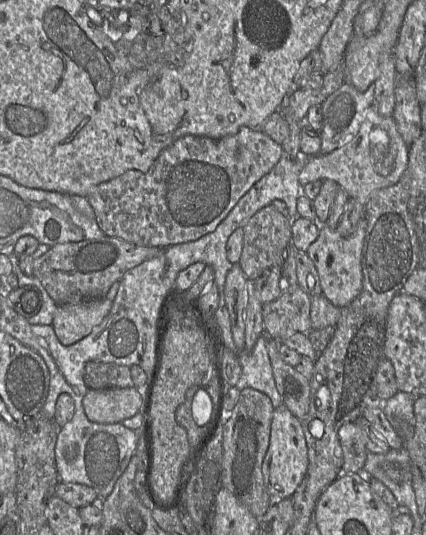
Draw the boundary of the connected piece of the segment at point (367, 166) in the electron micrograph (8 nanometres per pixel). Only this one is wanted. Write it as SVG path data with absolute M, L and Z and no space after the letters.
M371 106L357 133L347 143L329 154L309 158L299 174L299 183L304 186L316 180L332 180L347 192L349 198L366 204L376 191L400 180L408 160L409 147L398 132L394 118L381 116Z

